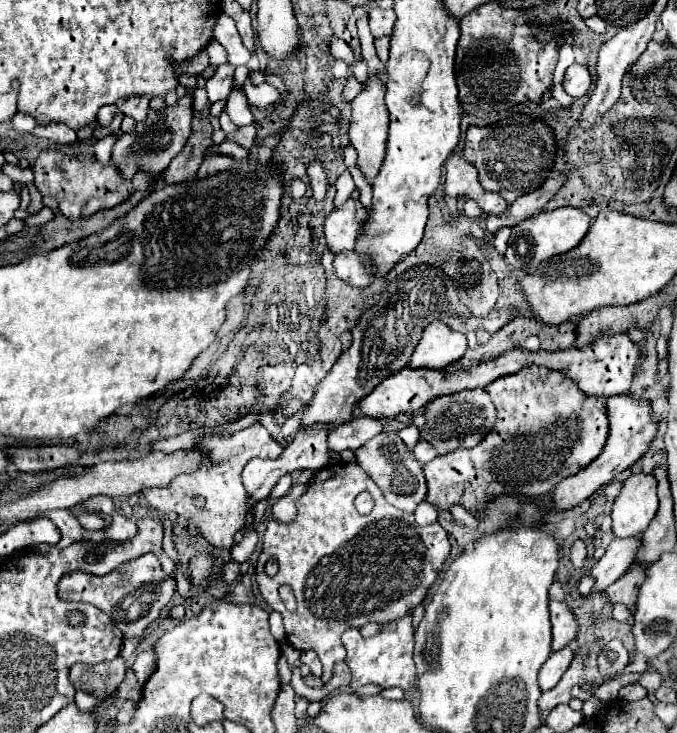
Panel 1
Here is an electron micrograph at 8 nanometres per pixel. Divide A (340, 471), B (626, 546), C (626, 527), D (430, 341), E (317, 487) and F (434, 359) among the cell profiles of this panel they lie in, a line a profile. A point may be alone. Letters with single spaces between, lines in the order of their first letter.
A E
B
C
D F

